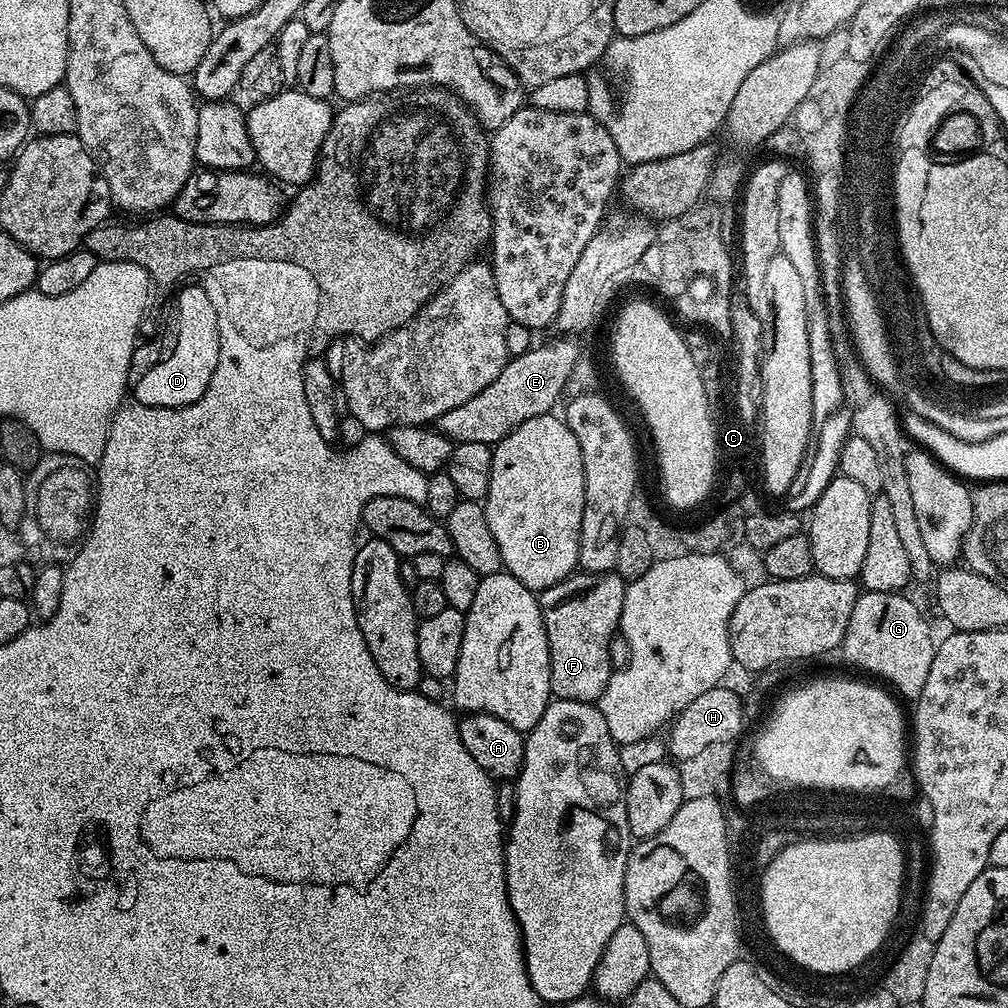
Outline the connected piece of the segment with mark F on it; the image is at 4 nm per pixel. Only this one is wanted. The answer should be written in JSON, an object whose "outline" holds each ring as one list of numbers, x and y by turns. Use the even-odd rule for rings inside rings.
{"outline":[[577,570,562,582,539,593,542,622,550,650,550,682,552,695,557,700,573,700,596,704,606,690,614,671,612,664,612,635,618,632,626,581,615,570,610,572,586,572]]}

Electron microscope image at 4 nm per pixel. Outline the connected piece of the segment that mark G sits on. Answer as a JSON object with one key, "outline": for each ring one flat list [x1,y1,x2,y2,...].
{"outline":[[861,591,850,614,850,626,846,626,842,653,854,667,872,676,881,676,885,685,893,684,888,686,901,697,904,695,908,702,915,702,922,694,922,686,926,686,937,641,932,640,932,632,919,606,906,597,904,592]]}

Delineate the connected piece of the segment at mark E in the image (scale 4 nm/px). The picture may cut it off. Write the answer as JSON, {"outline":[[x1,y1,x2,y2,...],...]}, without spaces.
{"outline":[[566,336,555,337,546,344,535,345,526,354,511,357,507,364,504,364,501,374,494,378,494,382,484,387,464,402,461,406,448,410,446,414,442,414,434,422,436,430,444,436,450,438,454,444,465,444,466,442,482,442,489,446,494,446,502,438,506,437,514,431,522,422,529,421,530,418,547,415,561,392,567,389,568,380,572,374,572,370,576,364,576,360,580,353,580,347,576,343,570,341]]}

